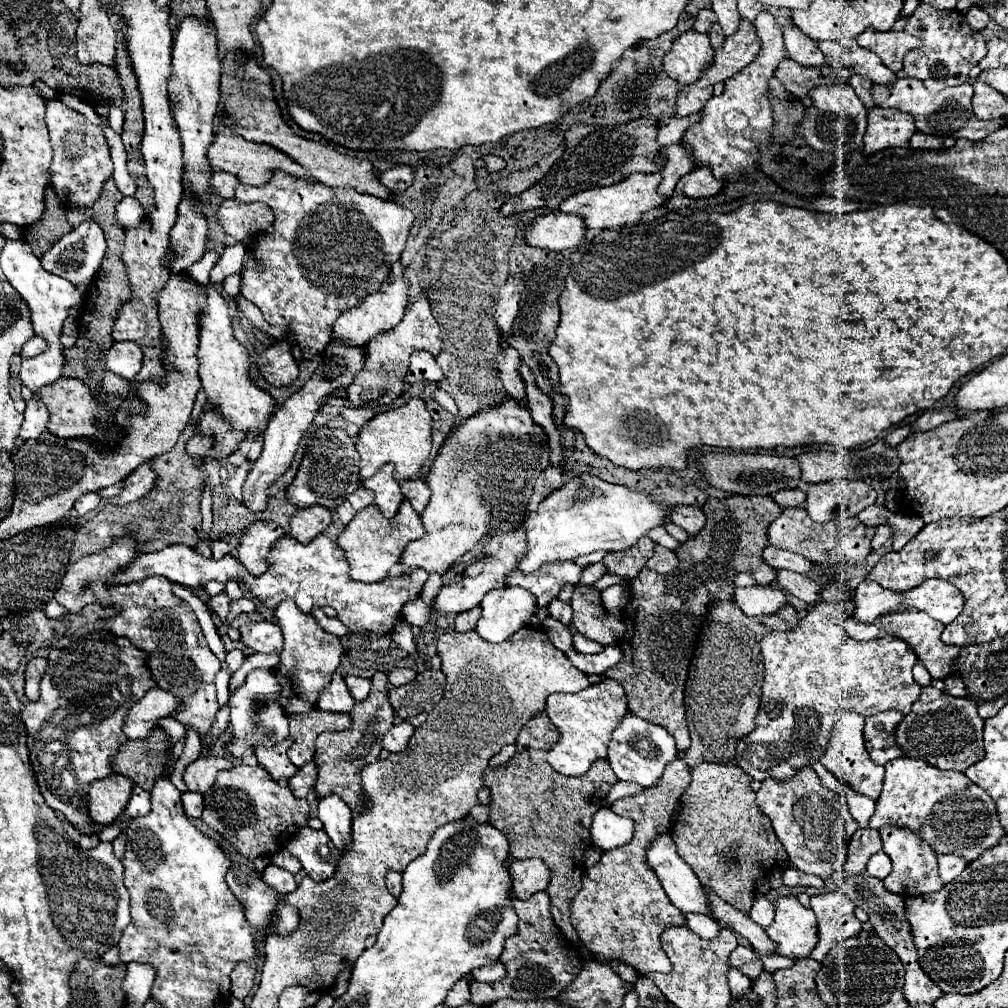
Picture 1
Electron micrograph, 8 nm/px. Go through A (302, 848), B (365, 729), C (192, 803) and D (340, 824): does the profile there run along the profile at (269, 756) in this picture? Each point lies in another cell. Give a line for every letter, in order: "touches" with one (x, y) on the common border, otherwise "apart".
A: apart
B: apart
C: apart
D: apart

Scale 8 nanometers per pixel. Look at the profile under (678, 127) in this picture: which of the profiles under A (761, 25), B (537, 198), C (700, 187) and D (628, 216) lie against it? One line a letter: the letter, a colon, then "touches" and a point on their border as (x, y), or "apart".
A: touches (689, 126)
B: touches (656, 137)
C: apart
D: apart

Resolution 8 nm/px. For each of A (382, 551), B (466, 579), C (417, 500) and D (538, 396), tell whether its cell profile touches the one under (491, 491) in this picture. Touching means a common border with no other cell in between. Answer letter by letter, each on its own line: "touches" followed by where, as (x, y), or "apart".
A: touches (416, 539)
B: touches (503, 530)
C: touches (430, 495)
D: touches (544, 432)

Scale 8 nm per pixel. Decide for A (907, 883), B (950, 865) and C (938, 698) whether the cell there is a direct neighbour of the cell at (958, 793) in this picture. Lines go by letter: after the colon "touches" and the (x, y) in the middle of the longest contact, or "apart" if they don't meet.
A: touches (912, 834)
B: touches (955, 855)
C: touches (931, 764)

